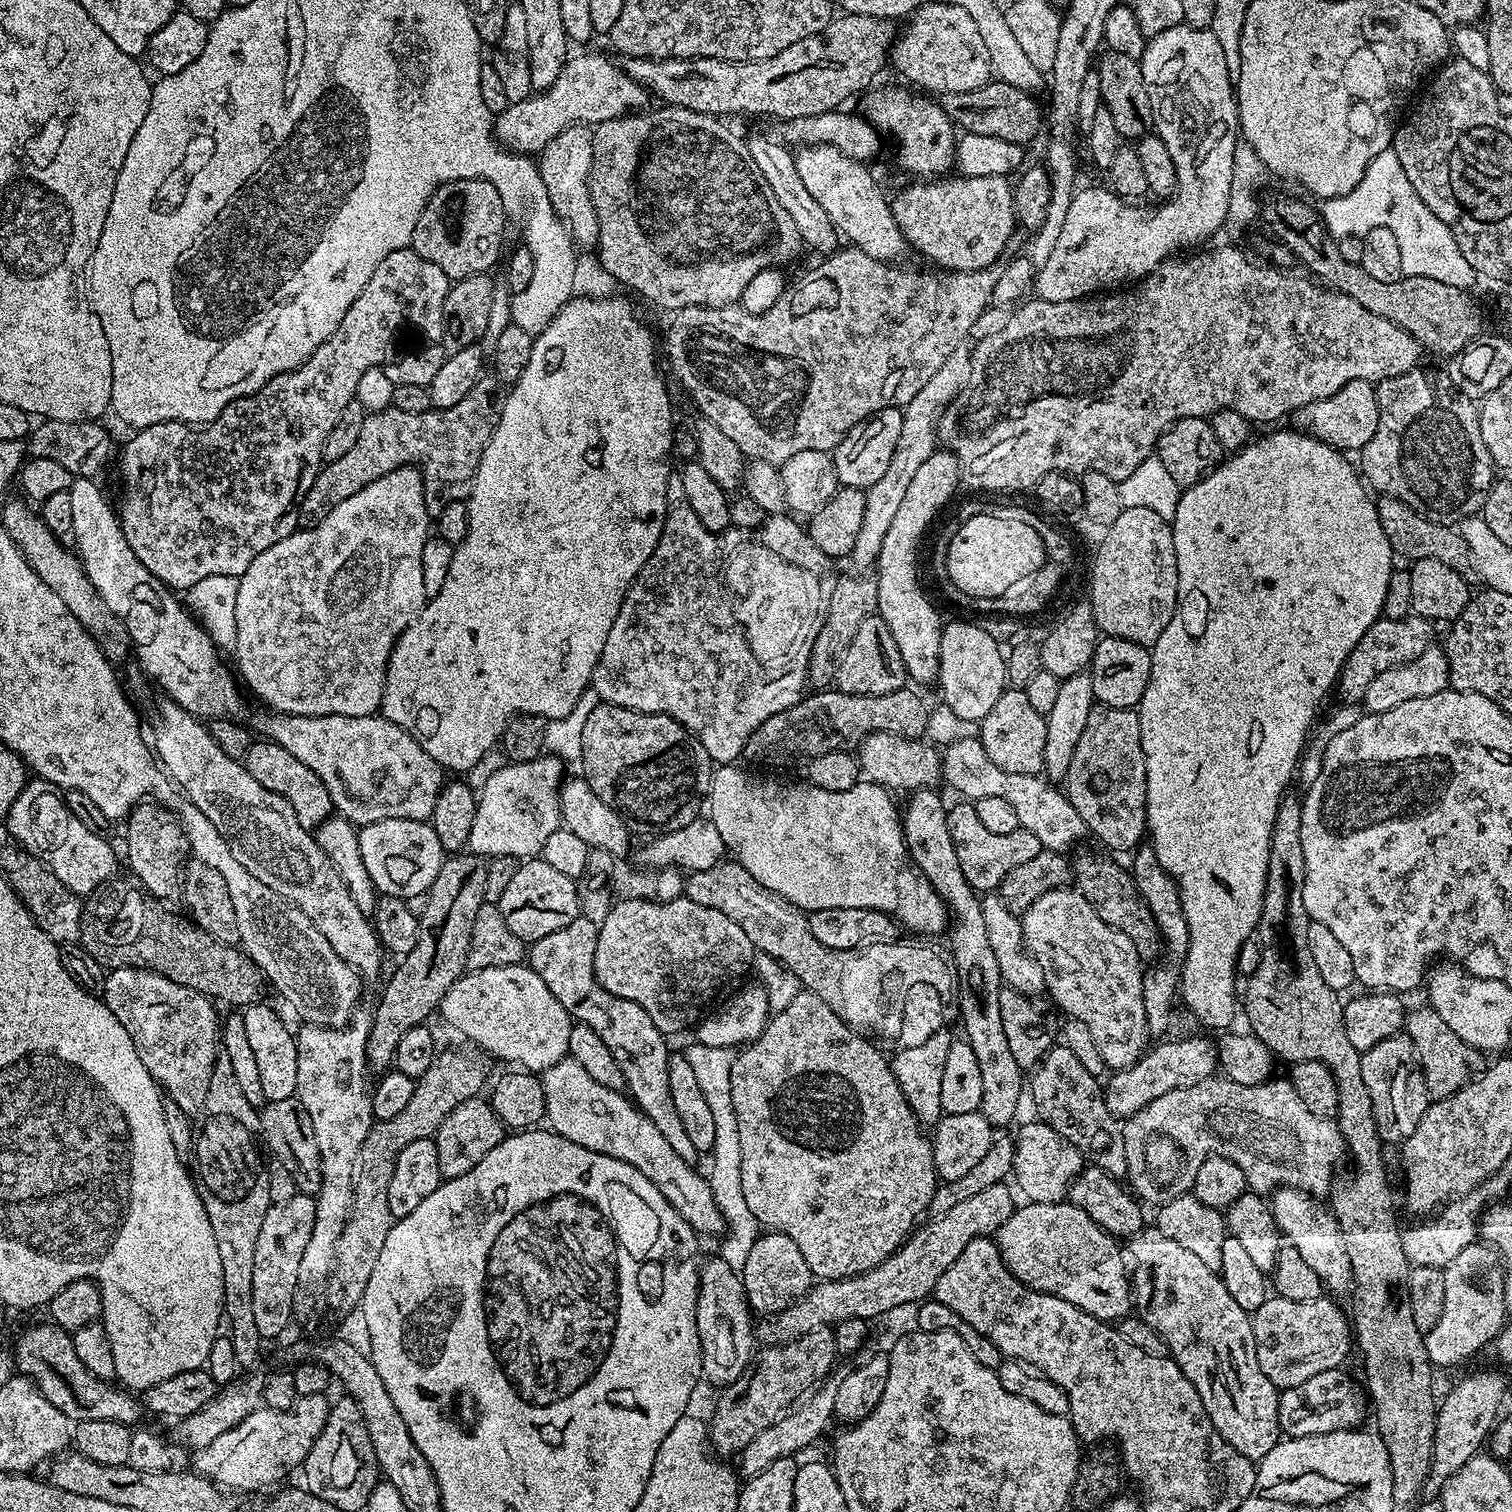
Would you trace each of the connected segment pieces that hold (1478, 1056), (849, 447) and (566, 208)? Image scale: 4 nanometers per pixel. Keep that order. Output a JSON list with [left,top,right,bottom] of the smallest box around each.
[[1406,1006,1485,1101],[830,406,906,490],[538,124,598,224]]

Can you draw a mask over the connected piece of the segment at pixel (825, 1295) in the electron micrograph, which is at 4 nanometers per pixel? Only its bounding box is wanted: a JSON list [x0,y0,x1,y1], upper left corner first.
[795,1184,1014,1329]

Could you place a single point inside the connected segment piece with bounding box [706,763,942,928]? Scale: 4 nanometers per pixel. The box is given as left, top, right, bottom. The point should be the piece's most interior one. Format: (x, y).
(818, 849)

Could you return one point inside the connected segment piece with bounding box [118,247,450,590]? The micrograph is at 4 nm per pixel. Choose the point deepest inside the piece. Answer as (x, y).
(193, 505)

